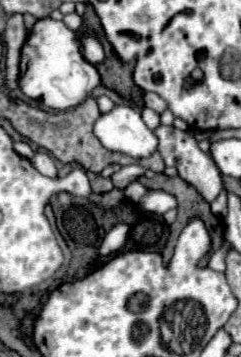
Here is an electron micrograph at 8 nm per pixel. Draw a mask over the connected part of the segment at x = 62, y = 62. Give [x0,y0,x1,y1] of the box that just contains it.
[19,17,101,111]

